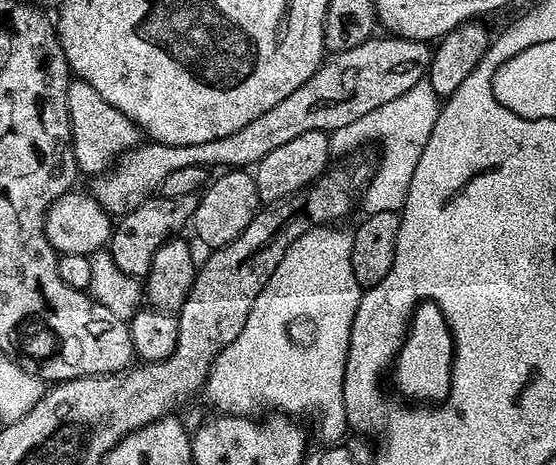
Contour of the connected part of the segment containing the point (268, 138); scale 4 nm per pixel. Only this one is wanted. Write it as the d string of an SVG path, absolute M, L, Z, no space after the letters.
M372 36L365 40L365 44L357 44L357 48L349 48L345 52L328 53L317 72L313 72L301 88L289 92L281 104L273 104L269 112L257 116L257 120L245 124L245 128L237 128L237 132L221 136L221 140L176 146L149 140L135 146L122 154L111 169L90 179L91 197L101 204L106 214L122 216L156 197L161 180L181 168L254 168L265 156L269 156L269 152L273 152L273 148L281 148L281 144L296 136L305 132L330 132L345 128L345 124L353 124L353 120L361 120L361 116L373 112L373 108L381 108L381 104L397 100L397 96L409 92L413 84L424 81L427 69L431 67L432 47L428 43L394 36L379 37Z

